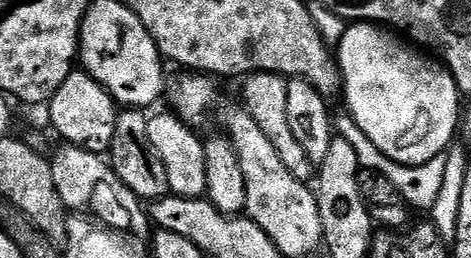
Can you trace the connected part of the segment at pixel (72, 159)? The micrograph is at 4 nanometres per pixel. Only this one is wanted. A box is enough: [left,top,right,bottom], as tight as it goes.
[49,143,152,237]

